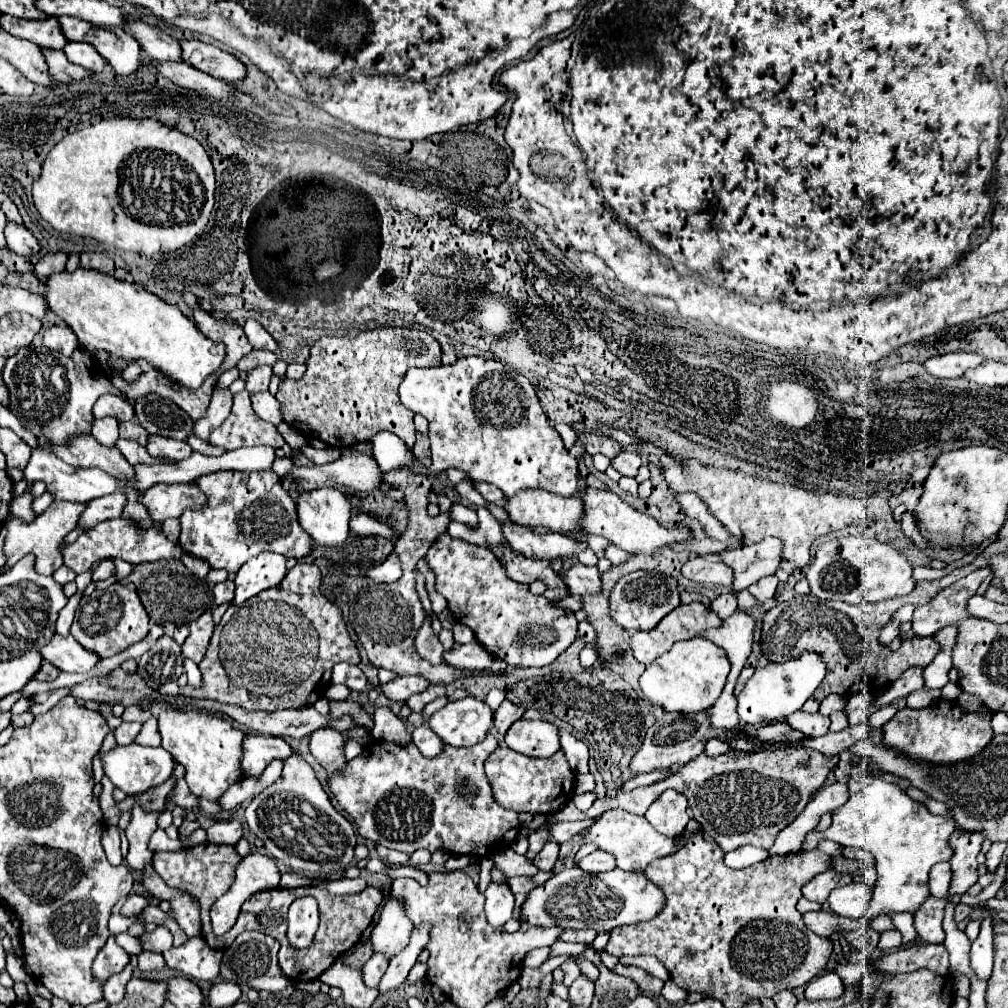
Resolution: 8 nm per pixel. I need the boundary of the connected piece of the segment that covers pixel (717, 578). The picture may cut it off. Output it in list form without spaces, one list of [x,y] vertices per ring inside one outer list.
[[[691,556],[687,564],[681,568],[683,576],[695,582],[721,586],[731,590],[733,586],[733,570],[717,556]]]

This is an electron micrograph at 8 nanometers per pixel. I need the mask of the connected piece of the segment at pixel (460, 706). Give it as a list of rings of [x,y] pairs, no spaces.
[[[473,696],[447,702],[439,712],[429,718],[431,730],[451,746],[471,746],[485,738],[491,728],[491,708]]]

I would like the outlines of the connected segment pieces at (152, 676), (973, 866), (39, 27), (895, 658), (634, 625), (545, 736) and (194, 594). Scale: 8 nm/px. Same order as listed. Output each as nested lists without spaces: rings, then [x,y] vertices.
[[[161,636],[153,648],[149,648],[141,660],[137,674],[151,688],[159,688],[167,682],[177,680],[183,674],[181,646],[171,636]]]
[[[955,830],[949,838],[949,848],[953,850],[951,856],[951,868],[953,868],[953,880],[951,880],[951,894],[965,894],[969,886],[973,886],[979,878],[977,874],[977,854],[981,850],[981,844],[987,836],[983,832],[967,832],[967,830]]]
[[[3,14],[1,28],[17,38],[31,40],[39,48],[47,50],[63,50],[67,46],[67,38],[63,30],[59,28],[57,18],[47,18],[47,20],[19,20],[15,16]]]
[[[933,636],[903,640],[897,651],[889,648],[889,684],[895,682],[911,666],[927,666],[939,652]]]
[[[631,572],[627,576],[623,576],[611,596],[611,616],[617,624],[621,624],[623,628],[627,628],[627,632],[641,632],[641,630],[653,630],[661,618],[665,614],[669,614],[673,608],[677,608],[681,604],[679,600],[679,592],[677,592],[677,582],[671,576],[665,576],[661,572]]]
[[[517,720],[505,734],[505,744],[519,752],[533,758],[551,758],[557,750],[561,750],[559,744],[559,730],[557,726],[545,722],[545,720]]]
[[[159,560],[159,562],[139,564],[125,580],[119,580],[119,582],[123,584],[135,582],[139,598],[151,618],[151,624],[157,624],[163,628],[169,624],[183,626],[185,622],[199,618],[203,612],[207,612],[207,608],[215,606],[215,596],[209,584],[199,580],[177,560]]]

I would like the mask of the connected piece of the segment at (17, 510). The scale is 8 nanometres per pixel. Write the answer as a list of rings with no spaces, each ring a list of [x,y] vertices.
[[[25,492],[23,496],[19,496],[19,498],[15,498],[11,502],[11,514],[17,516],[17,518],[23,518],[25,522],[33,522],[35,520],[35,512],[31,508],[31,502],[33,502],[33,498]]]

